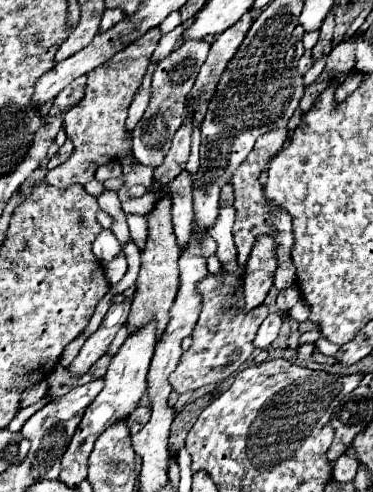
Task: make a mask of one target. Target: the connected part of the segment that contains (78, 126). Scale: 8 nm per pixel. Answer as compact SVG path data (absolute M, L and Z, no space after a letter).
M155 27L147 35L143 35L143 39L131 43L131 47L115 55L111 63L103 63L103 67L97 67L95 71L89 73L87 95L83 103L79 103L79 107L71 109L65 115L65 133L73 141L75 153L69 157L67 163L55 167L53 171L47 171L45 181L49 185L55 185L59 189L71 187L73 181L79 185L87 185L93 179L99 165L123 157L125 147L129 145L127 131L125 131L127 109L143 81L143 75L147 71L147 65L151 61L151 55L159 39L161 39L161 31L159 27Z

